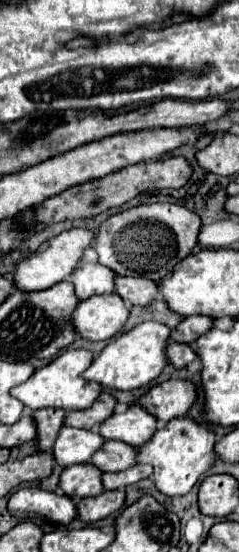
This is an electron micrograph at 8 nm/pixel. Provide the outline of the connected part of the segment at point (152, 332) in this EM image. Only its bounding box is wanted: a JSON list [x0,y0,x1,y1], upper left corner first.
[83,321,169,391]

